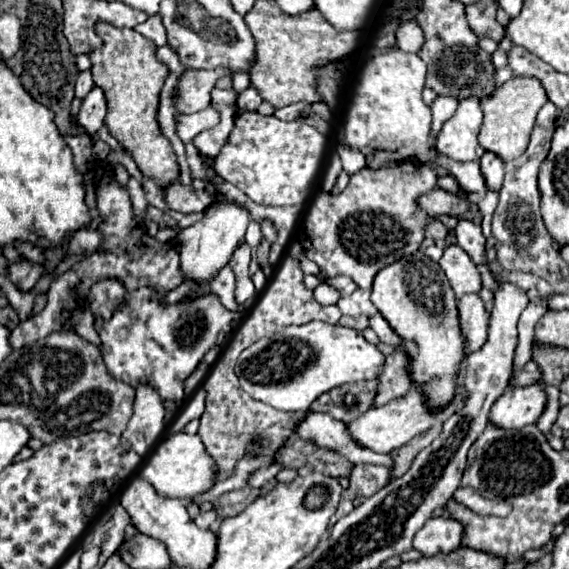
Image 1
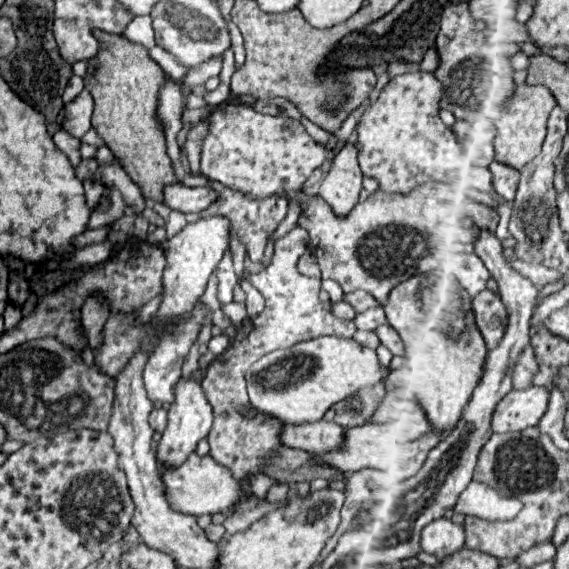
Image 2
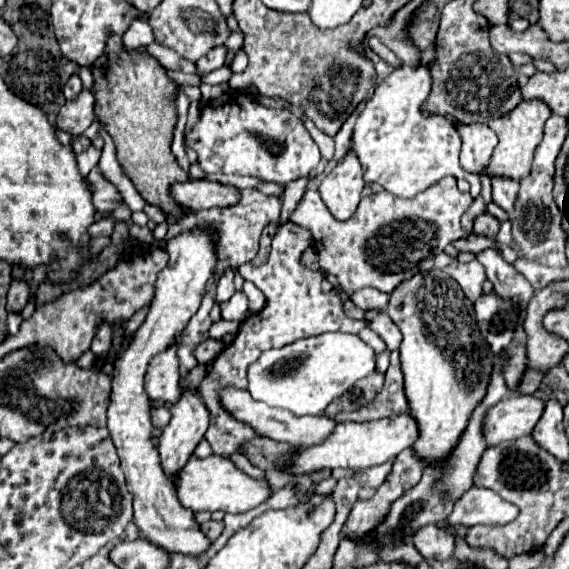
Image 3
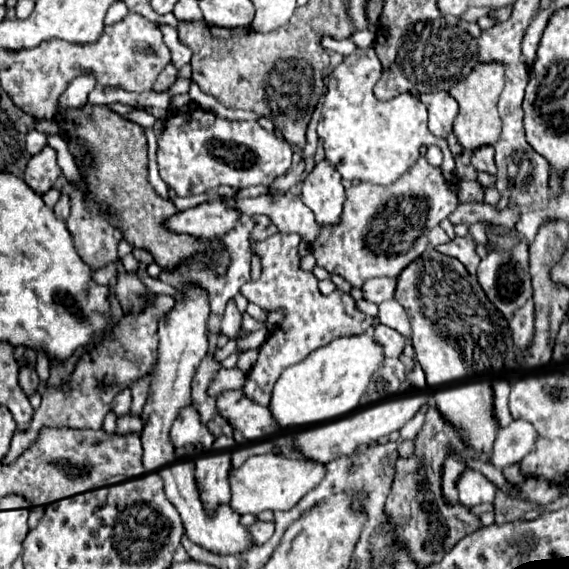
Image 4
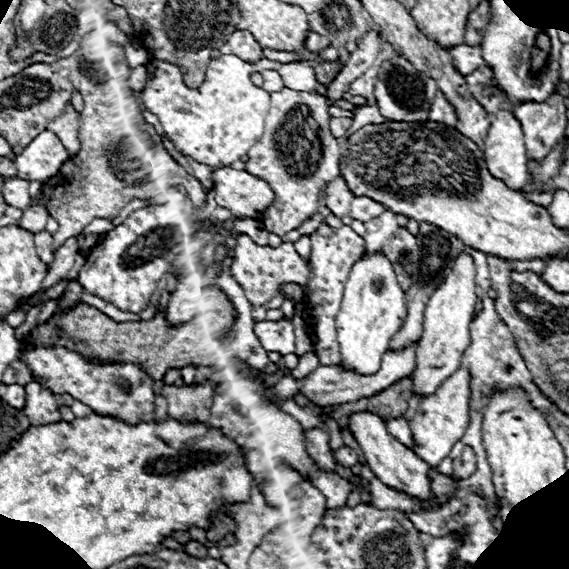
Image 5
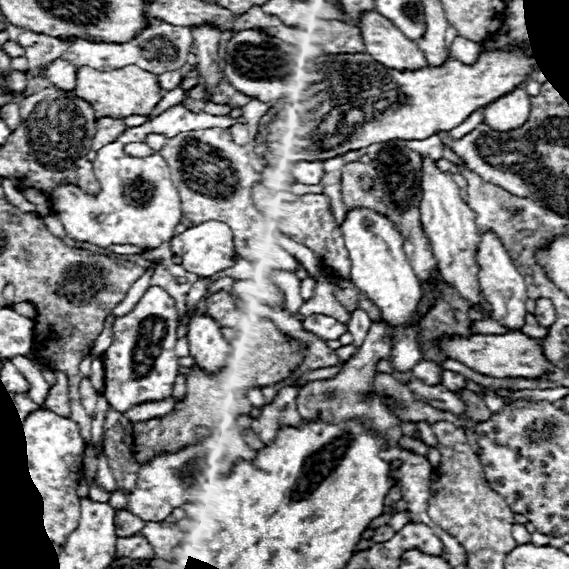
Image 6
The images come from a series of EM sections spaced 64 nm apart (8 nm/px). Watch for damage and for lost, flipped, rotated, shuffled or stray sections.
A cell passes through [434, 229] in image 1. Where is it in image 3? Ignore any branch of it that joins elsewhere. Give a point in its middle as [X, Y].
[474, 244]

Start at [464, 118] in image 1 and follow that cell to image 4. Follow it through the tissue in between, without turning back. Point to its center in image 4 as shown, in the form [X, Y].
[443, 109]

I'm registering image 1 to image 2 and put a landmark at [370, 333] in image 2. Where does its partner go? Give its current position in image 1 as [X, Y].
[357, 320]

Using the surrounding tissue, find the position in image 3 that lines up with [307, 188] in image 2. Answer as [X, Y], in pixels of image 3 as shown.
[308, 183]

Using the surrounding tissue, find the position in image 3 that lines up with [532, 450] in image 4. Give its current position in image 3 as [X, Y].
[489, 518]

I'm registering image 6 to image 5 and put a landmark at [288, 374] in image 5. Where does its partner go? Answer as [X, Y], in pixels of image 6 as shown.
[351, 349]

